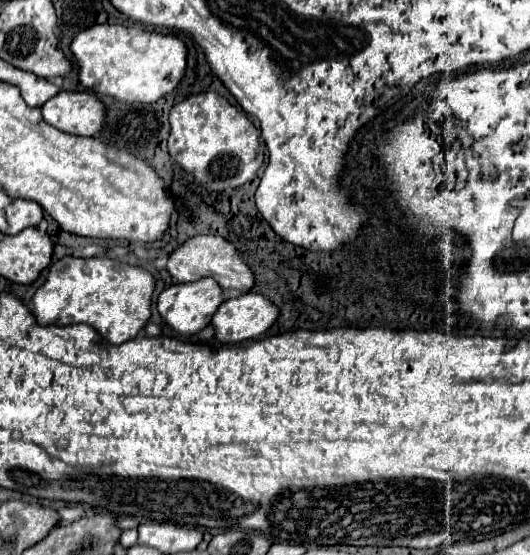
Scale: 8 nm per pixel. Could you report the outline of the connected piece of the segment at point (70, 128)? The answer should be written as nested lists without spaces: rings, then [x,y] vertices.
[[[60,90],[60,94],[50,98],[50,102],[46,102],[40,110],[42,110],[44,122],[58,128],[60,132],[68,132],[68,134],[76,134],[76,136],[94,136],[102,130],[104,104],[90,92]]]

